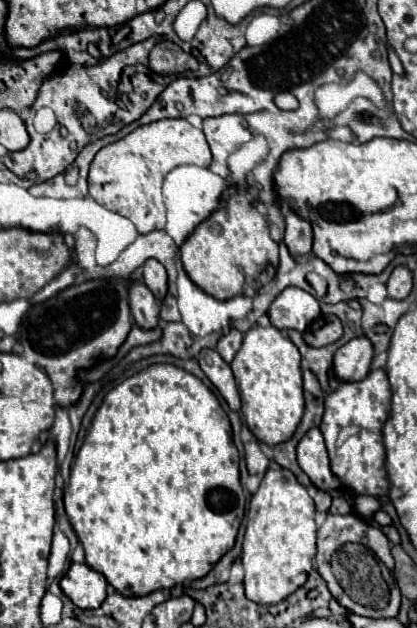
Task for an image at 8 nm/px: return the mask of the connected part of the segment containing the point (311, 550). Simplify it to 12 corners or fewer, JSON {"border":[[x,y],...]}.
{"border":[[271,465],[251,497],[245,593],[279,603],[315,557],[315,503]]}

